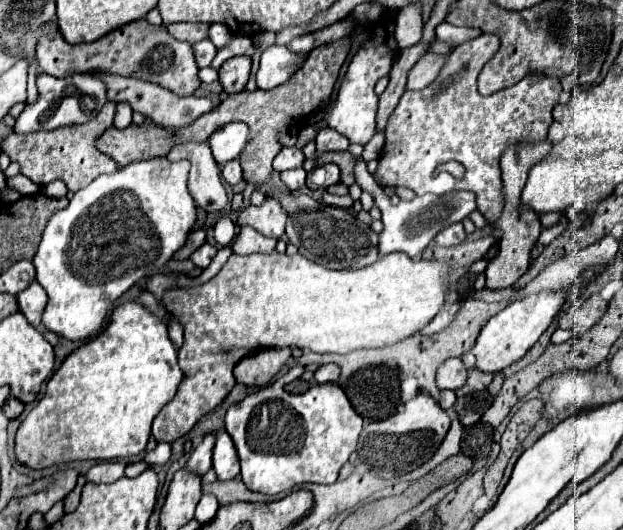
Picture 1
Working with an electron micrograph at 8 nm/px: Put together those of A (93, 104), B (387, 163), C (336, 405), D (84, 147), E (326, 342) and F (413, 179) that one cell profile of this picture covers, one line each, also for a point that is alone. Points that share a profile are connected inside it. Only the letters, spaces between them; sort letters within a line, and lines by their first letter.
A
B F
C
D
E

